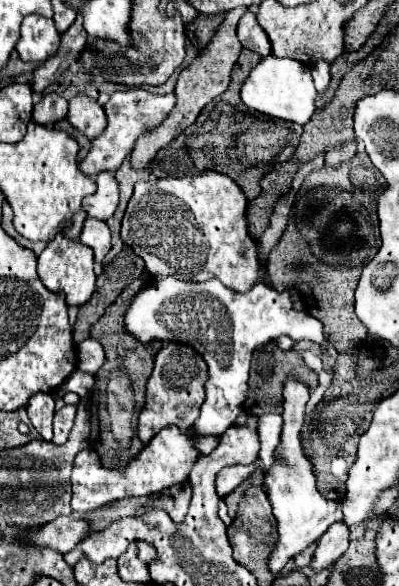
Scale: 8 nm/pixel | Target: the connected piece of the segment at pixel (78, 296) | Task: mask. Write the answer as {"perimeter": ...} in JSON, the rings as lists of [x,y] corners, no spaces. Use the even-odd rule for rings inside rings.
{"perimeter":[[[57,235],[43,253],[39,255],[39,265],[37,273],[45,287],[53,293],[63,293],[67,305],[83,305],[91,299],[93,289],[95,289],[95,271],[93,271],[93,249],[83,245],[81,241],[71,241],[65,239],[63,235]]]}

